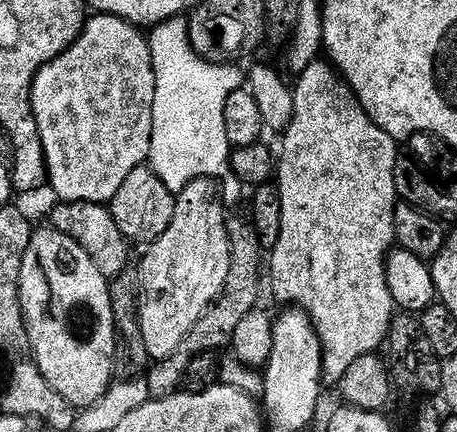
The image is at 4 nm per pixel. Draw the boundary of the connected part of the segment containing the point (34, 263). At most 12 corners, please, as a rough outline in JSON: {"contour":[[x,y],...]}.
{"contour":[[37,228],[20,306],[46,383],[81,411],[114,382],[109,278]]}

